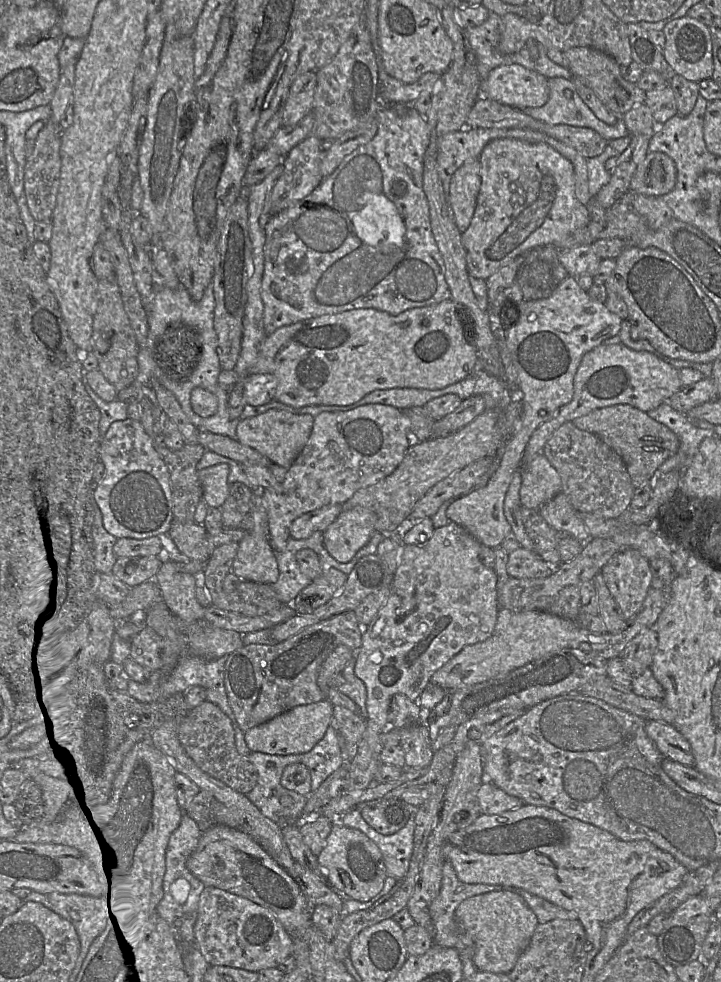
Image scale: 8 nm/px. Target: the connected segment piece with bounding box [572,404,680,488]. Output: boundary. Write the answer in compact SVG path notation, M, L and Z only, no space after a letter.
M627 404L594 410L572 423L580 430L598 436L623 459L635 488L649 482L660 465L675 455L680 447L677 435L667 426L652 419L646 412Z

